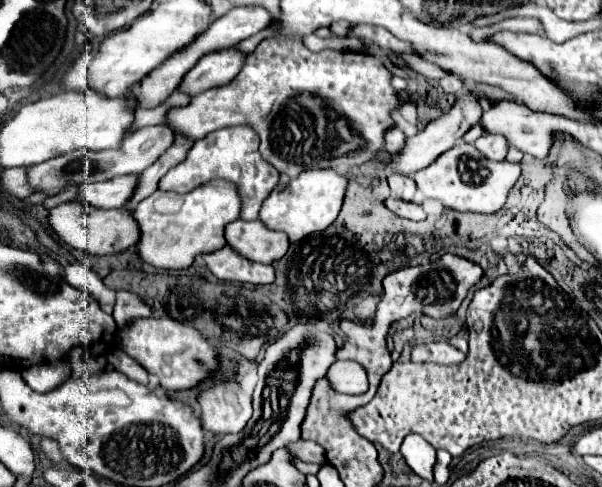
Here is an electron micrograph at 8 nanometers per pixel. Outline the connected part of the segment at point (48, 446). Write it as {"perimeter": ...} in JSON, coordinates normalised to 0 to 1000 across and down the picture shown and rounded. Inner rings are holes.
{"perimeter":[[[70,899],[70,903],[66,903],[66,924],[73,928],[73,936],[76,936],[83,949],[90,949],[90,953],[103,949],[103,928],[100,928],[93,903],[86,903],[86,899]]]}

